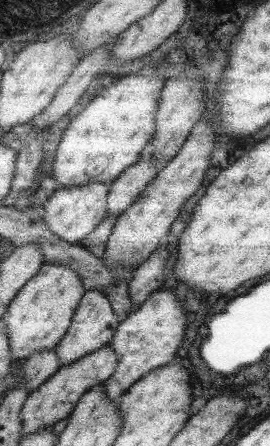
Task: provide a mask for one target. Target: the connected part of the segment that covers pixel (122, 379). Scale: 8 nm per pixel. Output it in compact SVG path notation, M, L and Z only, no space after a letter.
M159 289L150 294L137 310L121 319L113 340L108 344L117 352L119 360L117 372L105 381L106 394L113 400L120 400L134 383L140 381L152 370L168 364L182 344L184 328L186 328L184 310L176 302L172 292Z

